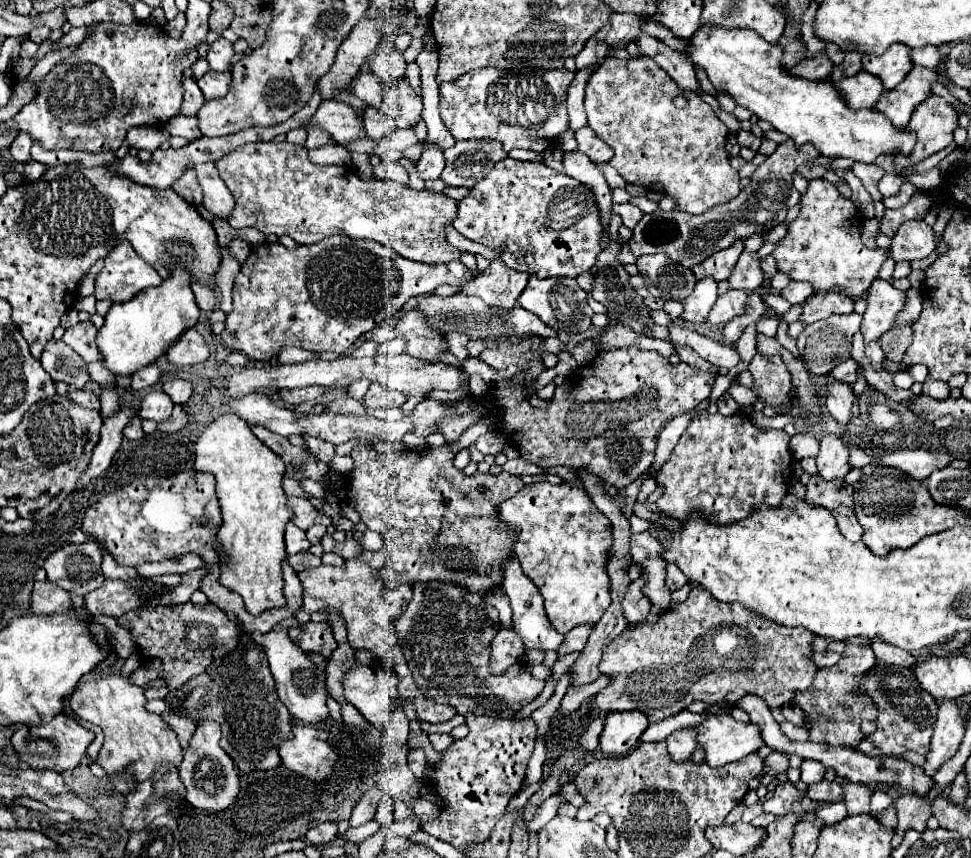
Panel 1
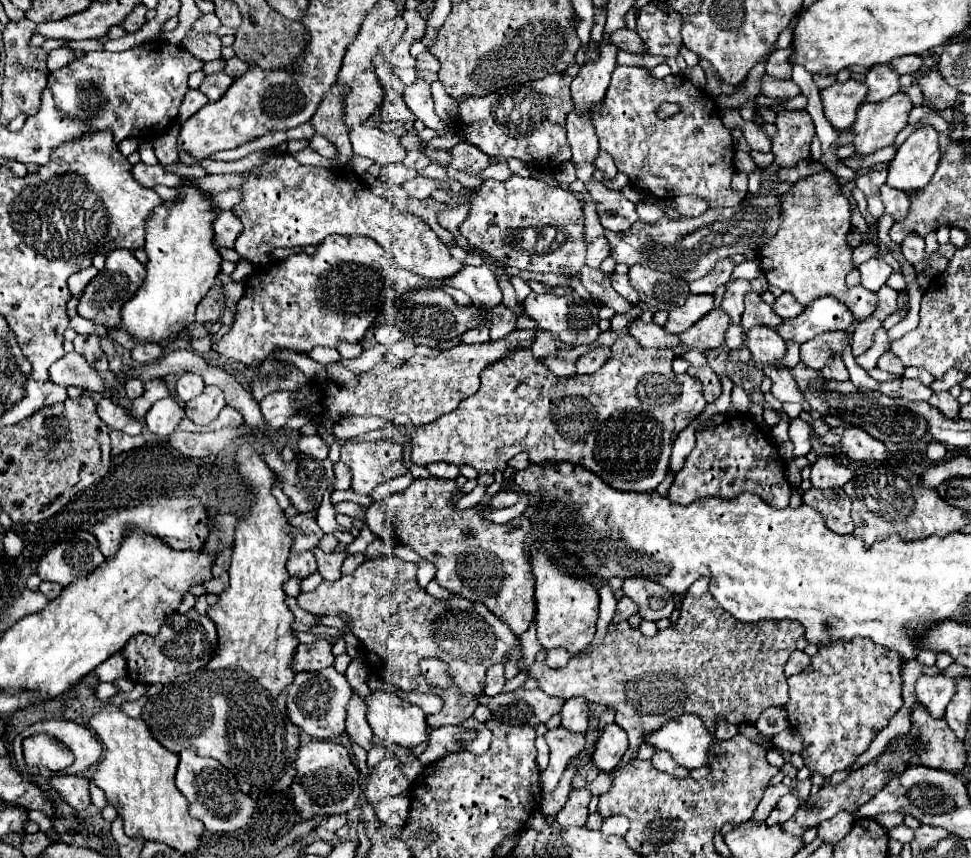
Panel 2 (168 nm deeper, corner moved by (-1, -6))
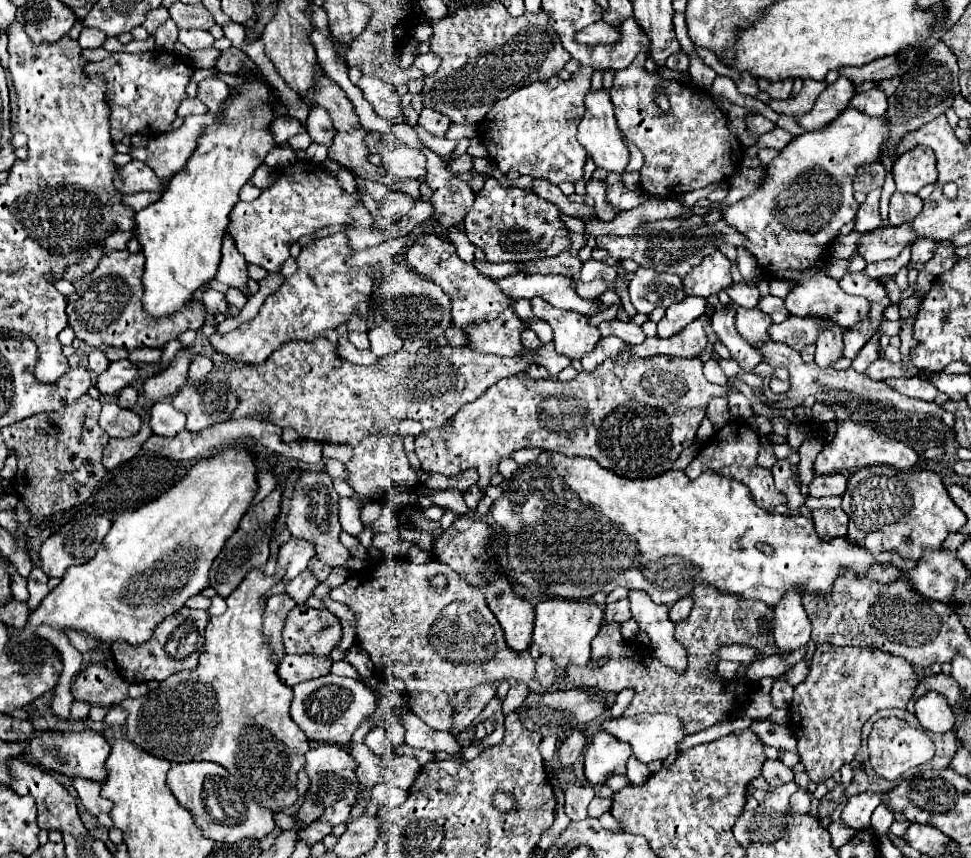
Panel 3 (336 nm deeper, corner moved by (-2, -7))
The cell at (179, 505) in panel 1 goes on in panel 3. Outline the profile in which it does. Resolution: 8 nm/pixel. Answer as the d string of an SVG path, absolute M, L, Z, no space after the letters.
M293 607L282 630L286 654L329 655L341 637L339 619L327 609Z

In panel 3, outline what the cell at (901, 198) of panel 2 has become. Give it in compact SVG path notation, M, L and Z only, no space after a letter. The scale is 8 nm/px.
M893 193L889 201L889 225L903 225L913 221L923 207L923 201L911 193Z

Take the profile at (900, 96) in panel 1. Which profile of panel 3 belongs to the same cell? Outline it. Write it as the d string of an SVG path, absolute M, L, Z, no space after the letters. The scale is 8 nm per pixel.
M847 107L839 119L819 131L807 131L781 151L771 165L761 189L723 209L723 219L747 235L745 249L757 259L761 269L775 279L787 279L793 285L785 297L791 315L823 315L851 329L863 321L869 303L841 291L839 281L825 273L825 259L839 229L857 215L853 199L855 171L865 163L879 161L879 147L887 137L887 119L869 117L859 109Z

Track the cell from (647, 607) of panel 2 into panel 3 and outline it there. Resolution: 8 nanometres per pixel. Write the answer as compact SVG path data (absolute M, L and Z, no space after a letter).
M629 591L629 601L633 619L651 639L653 655L665 665L683 671L687 657L685 649L673 637L675 623L669 619L669 607L653 603L649 595L643 595L643 591Z

